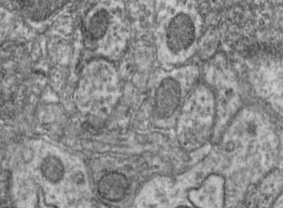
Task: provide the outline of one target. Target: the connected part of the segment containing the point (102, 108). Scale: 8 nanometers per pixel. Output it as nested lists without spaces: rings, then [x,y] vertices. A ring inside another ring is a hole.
[[[93,58],[83,66],[73,97],[77,112],[87,117],[86,126],[103,129],[121,98],[123,82],[117,64],[105,58]]]

